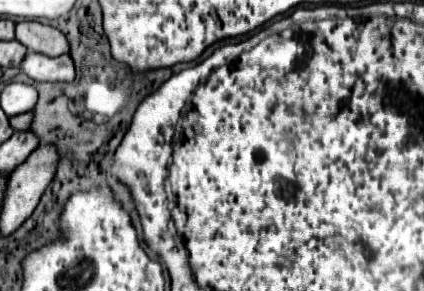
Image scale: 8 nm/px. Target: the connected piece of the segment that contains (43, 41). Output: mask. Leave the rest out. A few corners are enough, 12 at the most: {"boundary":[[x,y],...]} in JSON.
{"boundary":[[18,22],[16,40],[46,56],[68,52],[66,36],[40,22]]}

